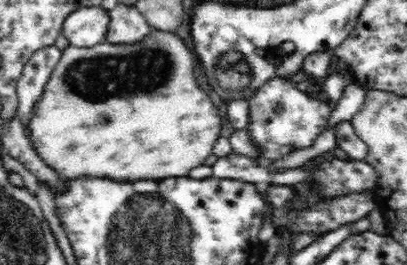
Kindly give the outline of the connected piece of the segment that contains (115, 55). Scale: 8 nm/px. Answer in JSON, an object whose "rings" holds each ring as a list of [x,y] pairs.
{"rings":[[[151,28],[151,33],[143,37],[137,43],[109,43],[107,41],[93,47],[69,46],[62,51],[61,59],[45,84],[42,98],[34,105],[34,111],[27,121],[30,127],[30,141],[34,150],[41,155],[41,159],[47,166],[55,169],[59,175],[71,179],[71,177],[111,177],[111,179],[167,179],[167,177],[185,177],[191,169],[204,165],[203,161],[213,153],[213,145],[219,139],[223,117],[219,116],[220,110],[211,101],[211,97],[201,89],[197,77],[195,77],[195,55],[191,49],[173,32],[165,32]]]}

